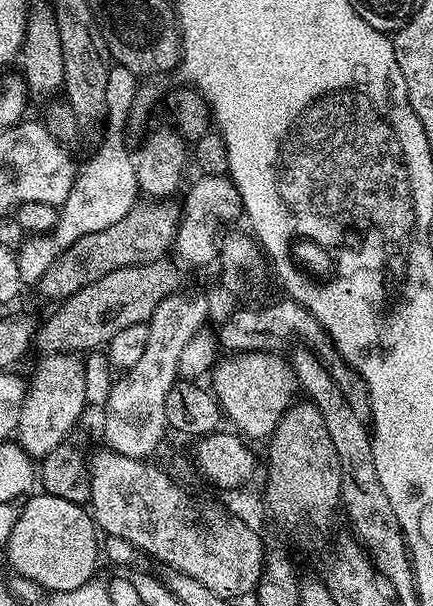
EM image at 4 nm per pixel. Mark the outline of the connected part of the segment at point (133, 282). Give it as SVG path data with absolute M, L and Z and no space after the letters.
M162 260L160 262L148 262L142 266L128 266L121 268L115 272L109 272L107 276L103 276L99 280L95 280L87 288L83 288L79 292L75 292L75 296L64 299L60 303L61 306L45 323L38 325L35 330L35 346L42 351L42 355L51 354L71 354L74 356L84 355L84 350L97 350L108 347L109 342L115 336L119 336L119 332L123 332L123 328L127 328L131 324L139 324L140 322L148 323L149 318L155 312L155 308L167 296L178 293L182 289L181 274L176 265L172 261Z

